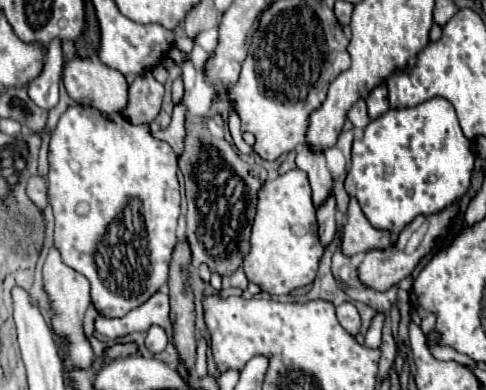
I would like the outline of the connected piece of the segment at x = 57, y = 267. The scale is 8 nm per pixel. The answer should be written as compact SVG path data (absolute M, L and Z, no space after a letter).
M54 246L48 250L46 262L44 262L44 290L50 298L50 306L54 312L52 326L66 340L64 342L64 348L68 352L66 368L72 368L72 366L88 368L94 360L94 352L82 332L82 316L90 304L90 284L80 272L74 272L74 268L66 268L66 264L62 264L62 256L58 256L58 248Z

